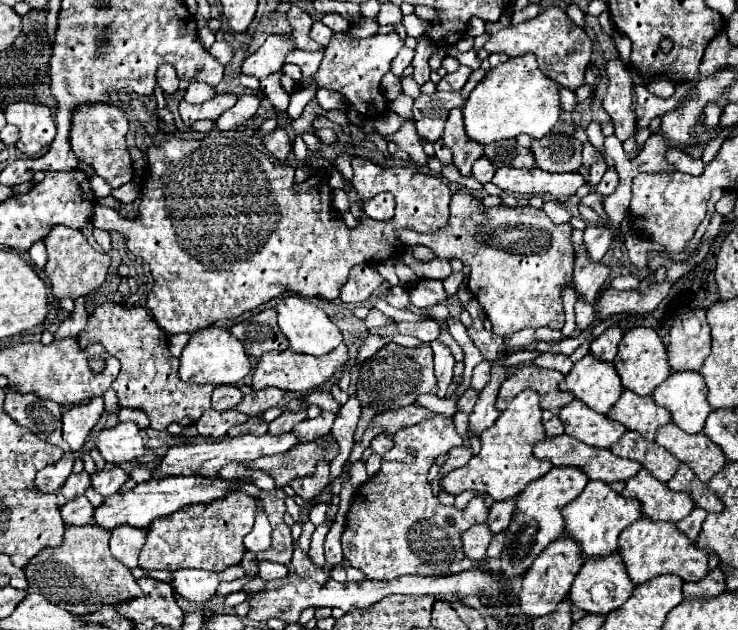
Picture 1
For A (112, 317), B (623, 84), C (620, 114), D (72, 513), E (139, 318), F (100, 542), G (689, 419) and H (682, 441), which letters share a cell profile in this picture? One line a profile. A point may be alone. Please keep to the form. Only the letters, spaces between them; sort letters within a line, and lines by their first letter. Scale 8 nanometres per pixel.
A E
B C
D
F
G
H

